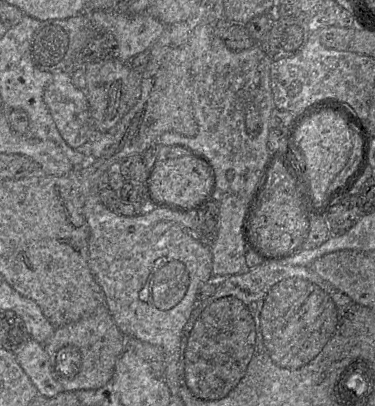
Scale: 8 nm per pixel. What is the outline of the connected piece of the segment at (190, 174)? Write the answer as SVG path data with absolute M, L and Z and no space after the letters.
M158 146L157 161L151 169L146 187L154 204L190 210L214 194L214 176L209 165L197 158L188 148Z

